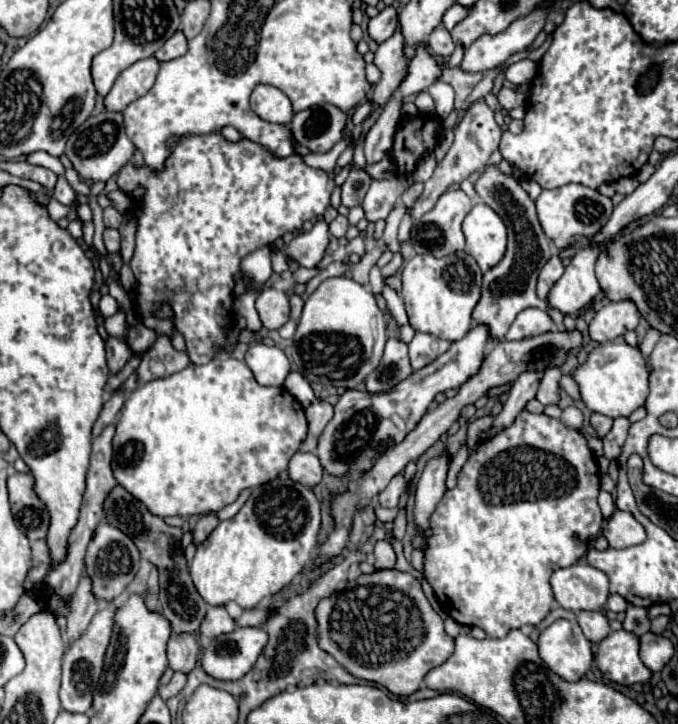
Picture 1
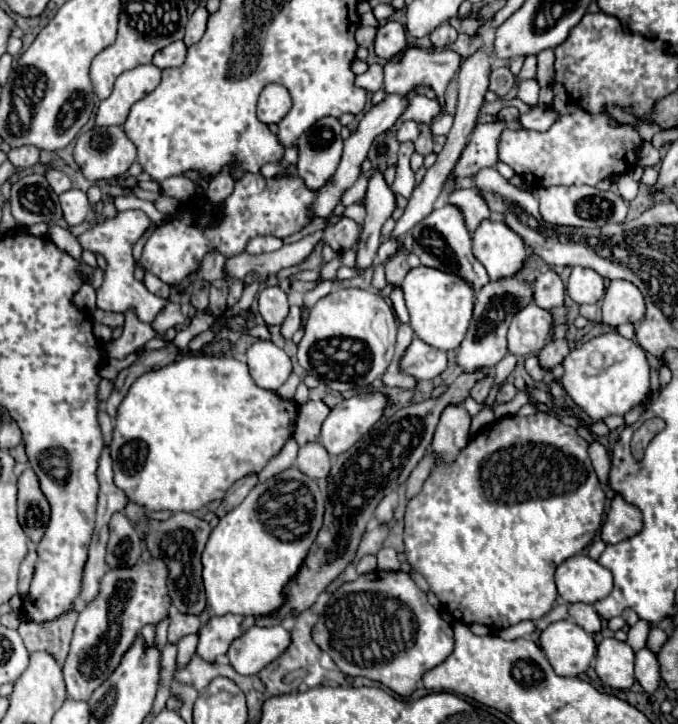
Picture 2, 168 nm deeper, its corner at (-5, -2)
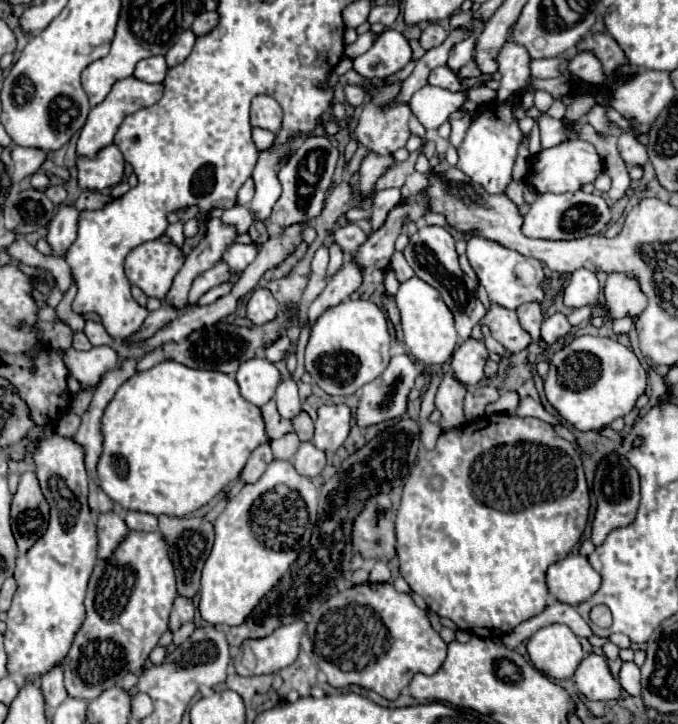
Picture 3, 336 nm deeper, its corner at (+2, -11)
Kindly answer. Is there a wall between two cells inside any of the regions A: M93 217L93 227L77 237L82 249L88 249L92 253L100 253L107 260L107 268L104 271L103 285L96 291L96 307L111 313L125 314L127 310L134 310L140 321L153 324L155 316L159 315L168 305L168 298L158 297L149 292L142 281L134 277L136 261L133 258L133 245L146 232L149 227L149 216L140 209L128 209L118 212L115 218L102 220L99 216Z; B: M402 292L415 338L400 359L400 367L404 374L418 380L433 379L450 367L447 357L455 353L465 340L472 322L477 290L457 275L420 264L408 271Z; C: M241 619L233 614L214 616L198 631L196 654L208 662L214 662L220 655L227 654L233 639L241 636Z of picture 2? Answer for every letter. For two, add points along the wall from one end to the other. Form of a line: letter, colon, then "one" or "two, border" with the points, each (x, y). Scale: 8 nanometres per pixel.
A: one
B: two, border (415, 336), (436, 348), (445, 350), (449, 354)
C: one

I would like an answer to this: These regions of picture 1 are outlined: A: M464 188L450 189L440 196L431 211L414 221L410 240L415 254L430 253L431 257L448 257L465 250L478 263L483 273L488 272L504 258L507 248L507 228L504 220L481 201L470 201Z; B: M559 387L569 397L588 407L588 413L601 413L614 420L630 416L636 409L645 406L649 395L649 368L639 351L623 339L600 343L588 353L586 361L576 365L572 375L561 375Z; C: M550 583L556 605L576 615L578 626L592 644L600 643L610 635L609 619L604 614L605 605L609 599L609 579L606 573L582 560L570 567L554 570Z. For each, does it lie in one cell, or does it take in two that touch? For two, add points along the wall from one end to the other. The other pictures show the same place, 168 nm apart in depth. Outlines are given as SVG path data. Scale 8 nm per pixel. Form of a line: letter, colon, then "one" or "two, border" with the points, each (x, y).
A: two, border (474, 201), (460, 226), (465, 249)
B: two, border (571, 376), (577, 385), (580, 402)
C: two, border (603, 610), (580, 610), (575, 614)

